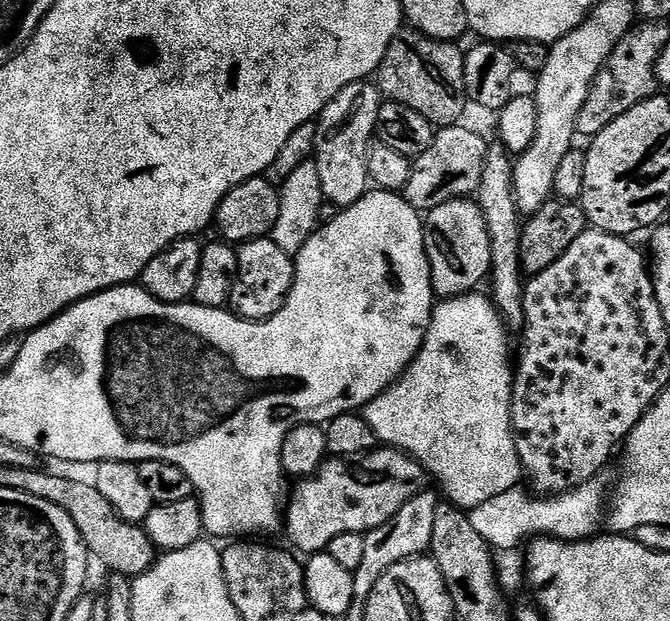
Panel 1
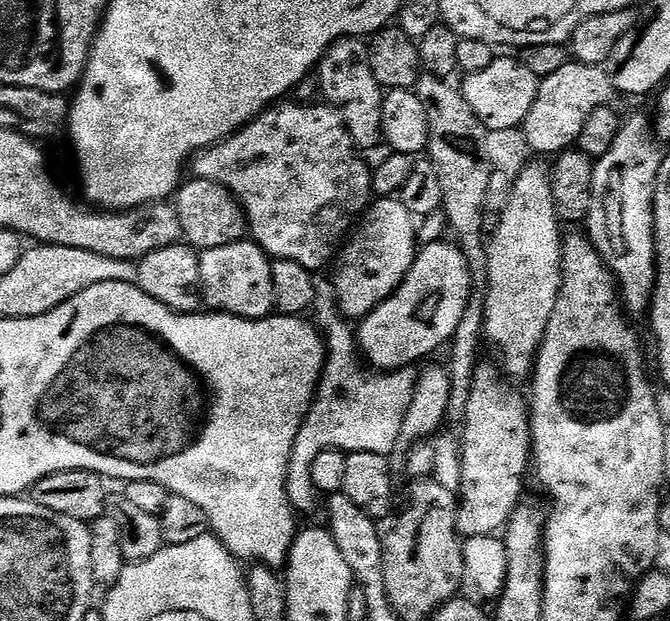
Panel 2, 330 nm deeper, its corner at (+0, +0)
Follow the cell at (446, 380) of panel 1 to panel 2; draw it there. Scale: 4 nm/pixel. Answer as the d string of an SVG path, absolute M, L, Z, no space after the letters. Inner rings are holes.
M324 274L317 275L314 290L310 316L326 341L326 355L316 395L304 425L298 430L298 438L294 438L294 450L290 454L286 494L293 512L297 514L310 511L318 499L318 493L308 478L308 468L320 452L365 452L387 457L395 453L417 378L412 368L383 374L376 370L363 372L360 369L357 333L336 303L336 288L331 279Z

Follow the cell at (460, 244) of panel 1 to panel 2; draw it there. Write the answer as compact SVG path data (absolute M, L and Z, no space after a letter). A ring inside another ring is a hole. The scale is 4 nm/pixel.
M455 243L428 244L419 249L412 268L406 274L406 278L396 287L396 293L386 298L379 306L363 317L358 324L358 348L366 357L373 369L381 373L395 372L402 368L412 368L421 362L427 361L431 352L436 352L440 347L451 341L458 324L462 319L463 311L466 310L467 302L471 298L472 279L468 263L464 253Z

